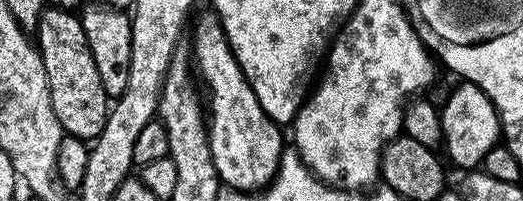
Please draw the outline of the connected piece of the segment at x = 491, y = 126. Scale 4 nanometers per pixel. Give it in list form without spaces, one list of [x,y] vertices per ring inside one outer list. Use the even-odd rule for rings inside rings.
[[[464,80],[456,84],[458,86],[450,92],[445,106],[440,107],[443,154],[445,150],[444,157],[450,163],[453,161],[461,172],[473,172],[480,167],[487,152],[498,146],[502,137],[501,121],[495,112],[495,104],[491,104],[489,97],[478,86]]]

